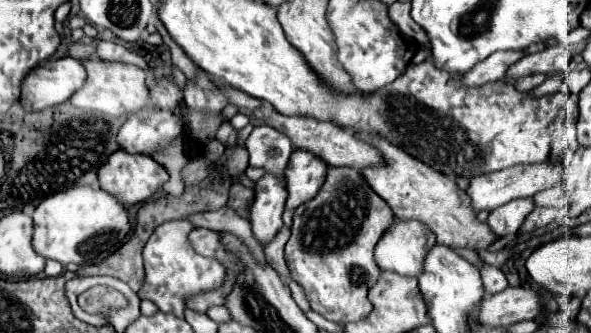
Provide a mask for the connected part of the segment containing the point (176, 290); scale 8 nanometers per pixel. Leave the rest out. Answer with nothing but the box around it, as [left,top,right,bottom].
[139,219,225,317]

